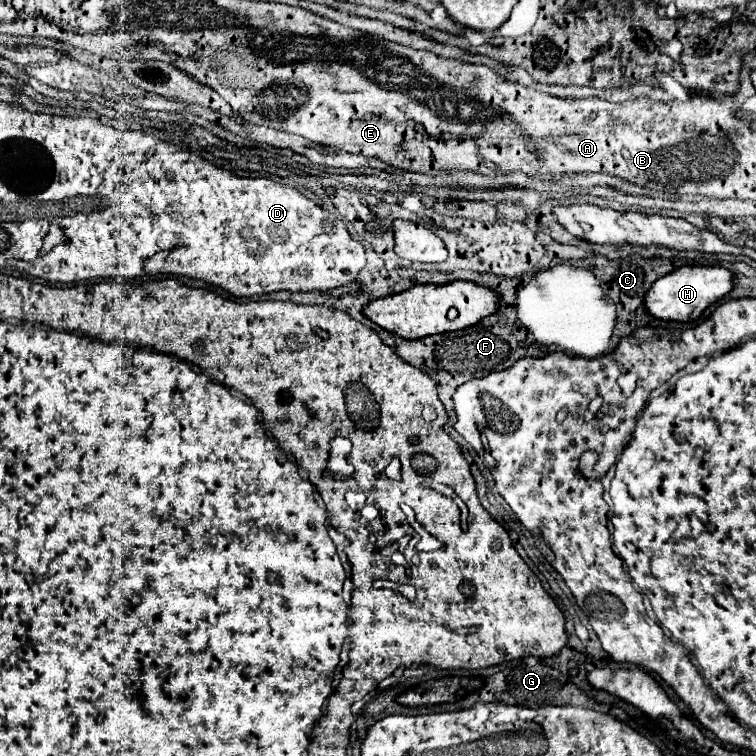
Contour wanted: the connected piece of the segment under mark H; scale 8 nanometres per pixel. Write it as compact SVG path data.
M682 266L658 278L644 296L644 308L650 316L666 322L696 320L710 304L734 288L732 274L722 266Z

